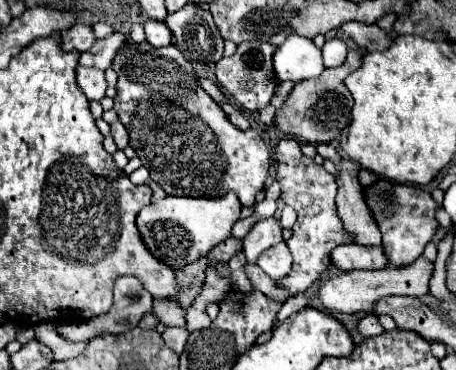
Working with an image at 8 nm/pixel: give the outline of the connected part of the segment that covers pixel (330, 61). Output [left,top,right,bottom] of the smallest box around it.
[322,39,348,67]

